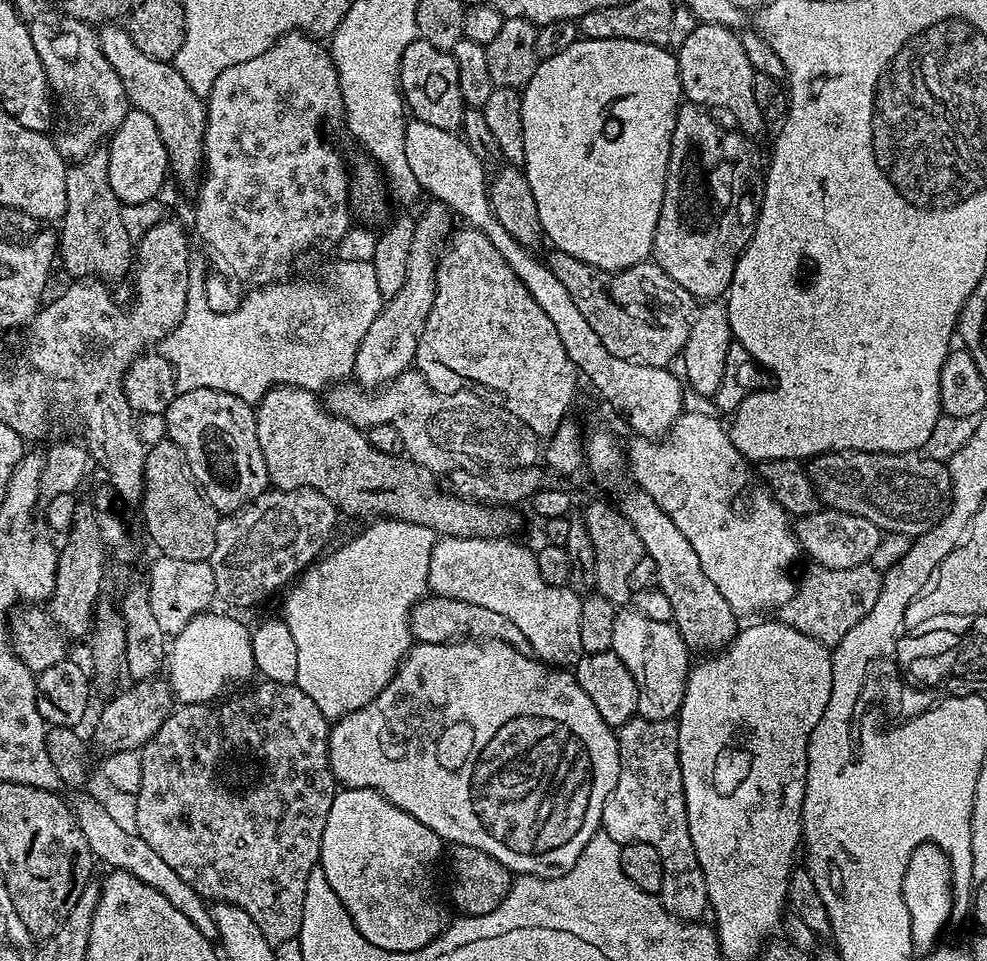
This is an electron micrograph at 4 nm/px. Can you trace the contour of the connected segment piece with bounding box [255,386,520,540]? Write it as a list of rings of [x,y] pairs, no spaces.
[[[277,386],[255,409],[258,446],[262,446],[273,489],[313,488],[326,494],[343,515],[401,520],[426,526],[440,536],[494,540],[511,537],[520,528],[515,507],[476,504],[445,490],[442,484],[440,489],[437,473],[407,455],[382,454],[356,425],[332,415],[315,392]]]

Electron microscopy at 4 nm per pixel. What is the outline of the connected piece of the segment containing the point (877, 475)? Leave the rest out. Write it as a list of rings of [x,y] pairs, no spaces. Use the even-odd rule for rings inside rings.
[[[847,448],[815,457],[806,471],[824,508],[866,518],[884,534],[897,532],[913,538],[926,534],[944,517],[952,502],[947,463],[919,451],[863,452]]]

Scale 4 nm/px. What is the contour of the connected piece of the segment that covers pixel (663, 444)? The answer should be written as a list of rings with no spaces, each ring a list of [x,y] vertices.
[[[684,410],[673,422],[666,438],[632,439],[626,444],[626,468],[636,479],[635,487],[650,494],[650,498],[662,506],[670,522],[686,534],[686,542],[694,546],[694,554],[698,554],[698,562],[702,562],[706,578],[718,586],[718,594],[726,598],[730,610],[734,610],[737,617],[744,618],[755,612],[768,612],[771,608],[772,611],[778,610],[790,602],[796,592],[797,581],[794,576],[792,580],[788,567],[795,562],[796,555],[801,555],[801,546],[790,527],[789,513],[763,483],[758,482],[753,469],[752,472],[748,469],[751,468],[749,461],[734,446],[731,431],[704,412]]]

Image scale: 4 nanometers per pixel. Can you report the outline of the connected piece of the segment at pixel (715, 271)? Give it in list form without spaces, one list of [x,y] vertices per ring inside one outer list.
[[[691,102],[681,103],[680,108],[676,111],[674,134],[670,142],[668,173],[664,183],[662,210],[658,214],[658,226],[654,230],[651,254],[651,259],[663,272],[670,274],[670,278],[674,278],[674,282],[678,282],[678,286],[685,288],[692,297],[700,302],[712,302],[727,293],[730,282],[734,278],[734,266],[738,266],[738,258],[746,250],[748,243],[752,241],[752,231],[756,229],[756,213],[758,211],[757,197],[755,195],[752,197],[752,175],[755,174],[756,168],[752,165],[752,148],[748,145],[749,137],[739,130],[733,130],[731,127],[729,127],[730,129],[723,128],[712,116],[715,115],[709,109]]]

